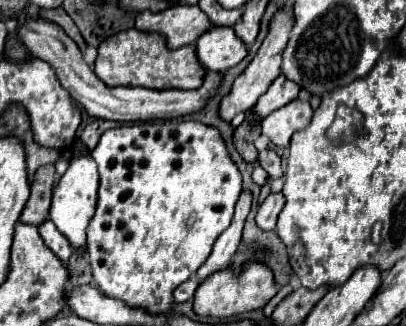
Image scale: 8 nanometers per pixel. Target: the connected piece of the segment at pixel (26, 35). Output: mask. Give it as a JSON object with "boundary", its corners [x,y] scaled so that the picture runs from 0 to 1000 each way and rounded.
{"boundary":[[[69,55],[54,61],[39,86],[39,104],[64,135],[64,147],[99,184],[118,190],[153,270],[177,294],[177,307],[202,325],[222,356],[256,362],[256,368],[296,368],[296,374],[340,374],[340,368],[424,368],[443,356],[463,356],[478,344],[493,344],[537,282],[547,227],[537,221],[507,221],[498,239],[498,264],[488,276],[369,276],[369,270],[320,270],[320,264],[256,264],[251,245],[236,239],[236,227],[222,215],[222,202],[207,190],[197,147],[172,110],[158,110],[158,92],[113,55]]]}

